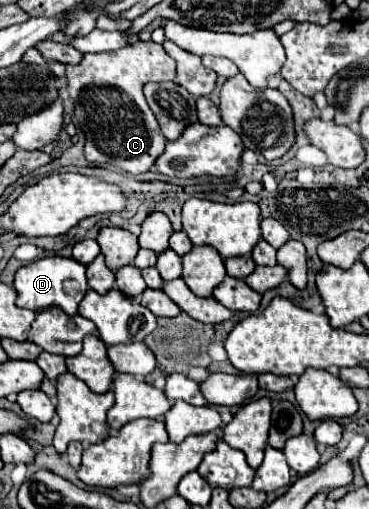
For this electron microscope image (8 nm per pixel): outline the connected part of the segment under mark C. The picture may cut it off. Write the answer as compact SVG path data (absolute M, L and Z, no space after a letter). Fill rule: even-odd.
M137 41L129 47L109 53L85 53L79 65L67 67L67 81L69 97L75 101L75 117L79 119L83 131L89 131L93 135L85 143L87 161L99 165L113 165L131 175L147 173L155 165L157 157L165 151L167 139L163 139L163 133L155 123L155 115L151 115L151 109L143 99L143 85L149 81L175 81L175 61L165 55L165 49L153 41Z

